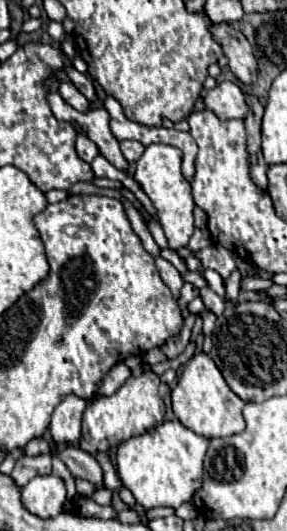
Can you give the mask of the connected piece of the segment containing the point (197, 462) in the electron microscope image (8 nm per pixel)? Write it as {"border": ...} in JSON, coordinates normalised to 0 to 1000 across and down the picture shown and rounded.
{"border":[[[620,791],[564,795],[495,821],[467,821],[411,840],[411,896],[488,953],[620,957],[627,949],[662,945],[690,927],[690,915],[704,915],[704,870],[718,863],[725,836],[725,825],[676,817]]]}

